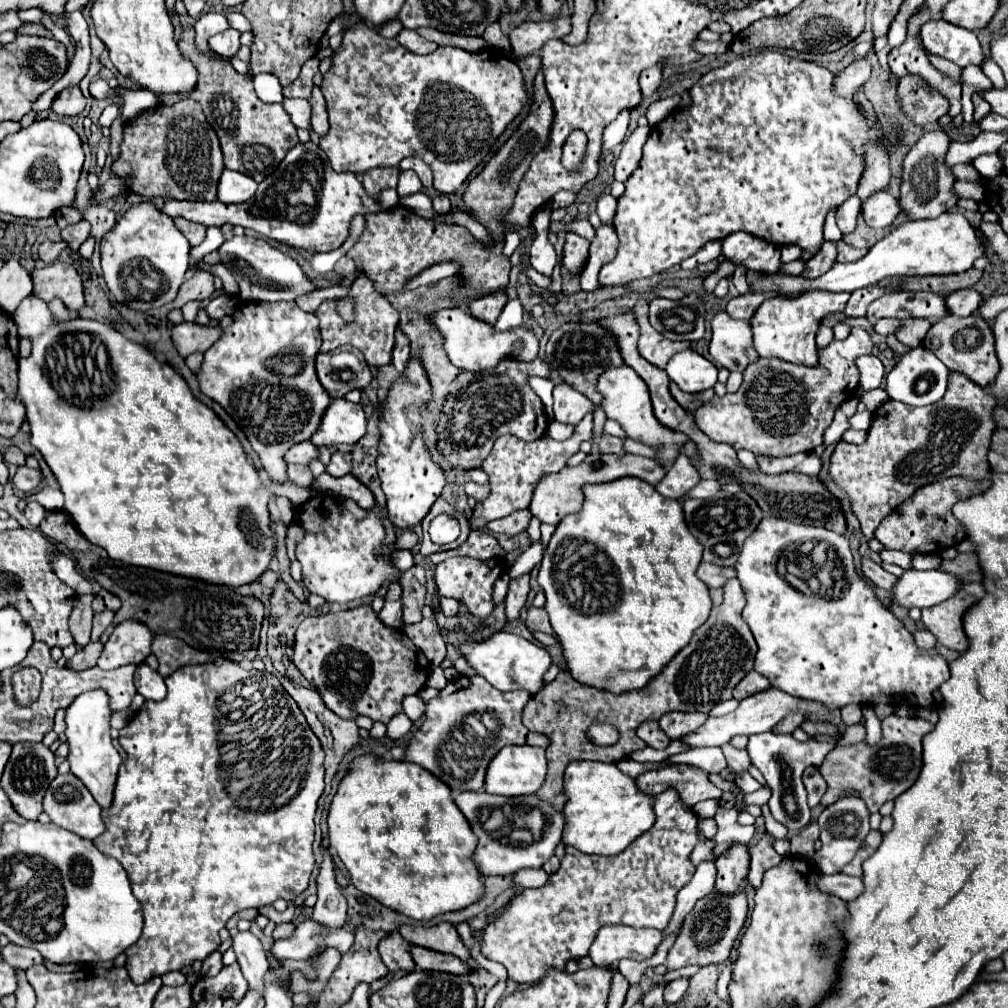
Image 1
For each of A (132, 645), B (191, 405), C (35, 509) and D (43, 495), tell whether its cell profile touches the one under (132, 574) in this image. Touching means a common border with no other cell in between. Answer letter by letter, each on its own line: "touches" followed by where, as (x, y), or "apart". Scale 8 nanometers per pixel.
A: touches (132, 620)
B: touches (139, 566)
C: touches (43, 518)
D: touches (54, 510)

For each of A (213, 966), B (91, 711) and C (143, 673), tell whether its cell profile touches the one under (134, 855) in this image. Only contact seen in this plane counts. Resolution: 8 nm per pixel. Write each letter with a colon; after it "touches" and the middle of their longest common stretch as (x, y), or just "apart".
A: touches (209, 954)
B: touches (114, 787)
C: touches (165, 693)

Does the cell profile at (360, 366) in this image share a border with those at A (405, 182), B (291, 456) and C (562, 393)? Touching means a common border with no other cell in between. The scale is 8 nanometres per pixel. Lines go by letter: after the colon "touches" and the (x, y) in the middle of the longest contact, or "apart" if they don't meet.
A: apart
B: apart
C: apart

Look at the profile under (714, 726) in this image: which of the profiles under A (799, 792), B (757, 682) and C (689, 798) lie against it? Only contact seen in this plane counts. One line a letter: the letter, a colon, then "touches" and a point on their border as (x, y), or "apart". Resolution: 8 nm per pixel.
A: touches (760, 733)
B: touches (754, 693)
C: apart

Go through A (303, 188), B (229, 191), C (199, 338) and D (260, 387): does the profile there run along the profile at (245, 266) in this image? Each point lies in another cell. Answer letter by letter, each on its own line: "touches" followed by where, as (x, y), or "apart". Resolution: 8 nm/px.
A: touches (264, 237)
B: apart
C: apart
D: touches (266, 301)

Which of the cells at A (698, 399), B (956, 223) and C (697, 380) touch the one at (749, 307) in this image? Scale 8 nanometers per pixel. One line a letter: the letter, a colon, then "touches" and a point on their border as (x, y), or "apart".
A: apart
B: touches (767, 289)
C: apart

